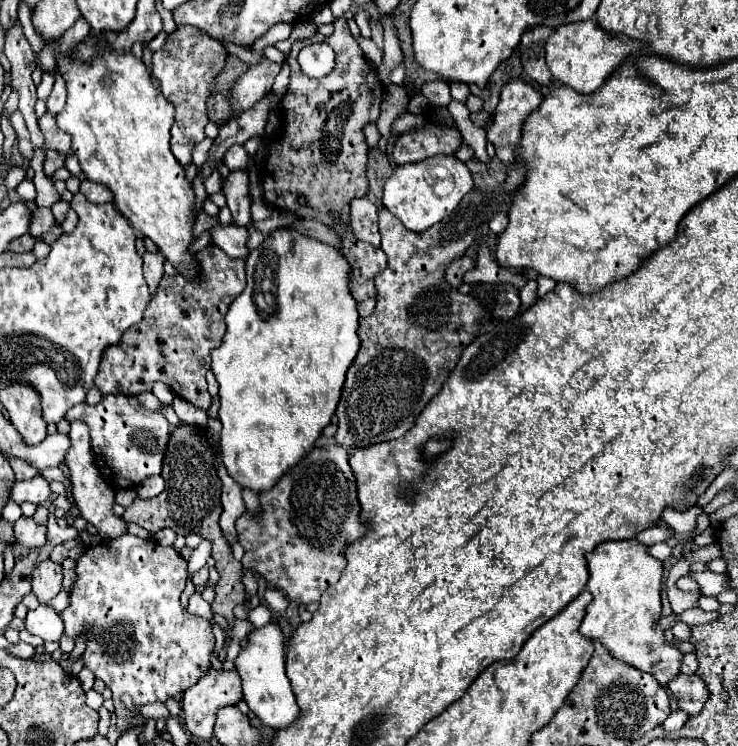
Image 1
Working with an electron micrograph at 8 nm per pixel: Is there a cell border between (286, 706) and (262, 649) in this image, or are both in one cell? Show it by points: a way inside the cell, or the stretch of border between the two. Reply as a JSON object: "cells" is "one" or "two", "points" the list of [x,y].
{"cells":"one","points":[[268,678]]}

